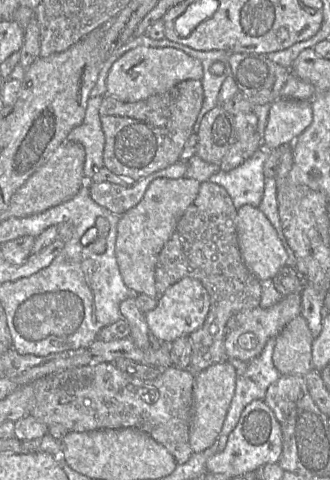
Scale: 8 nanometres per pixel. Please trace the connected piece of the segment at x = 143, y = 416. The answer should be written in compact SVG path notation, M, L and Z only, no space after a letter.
M109 362L71 367L32 382L37 391L37 403L29 415L47 426L55 423L62 424L68 432L137 428L162 444L173 455L177 464L184 464L193 453L189 443L189 430L194 379L195 375L188 369L178 369L174 366L162 369L161 373L152 380L131 377Z

